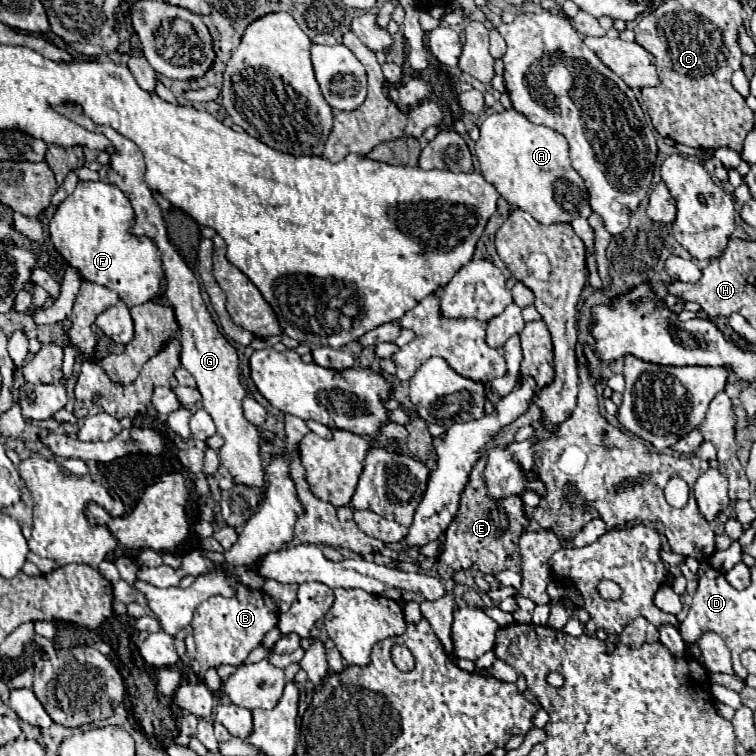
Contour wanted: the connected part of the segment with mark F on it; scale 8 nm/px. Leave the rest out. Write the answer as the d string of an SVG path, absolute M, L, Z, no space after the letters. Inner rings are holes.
M100 180L78 182L76 190L56 208L56 214L50 220L50 236L60 256L70 266L78 268L84 280L102 284L114 290L128 306L136 306L152 300L160 290L162 262L160 252L150 238L130 234L132 224L132 204L118 186ZM132 260L138 262L138 268L132 268Z

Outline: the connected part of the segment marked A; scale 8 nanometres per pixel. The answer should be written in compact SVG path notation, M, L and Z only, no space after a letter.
M514 108L486 116L480 124L476 156L482 176L494 184L500 196L532 214L540 224L572 222L578 216L588 218L592 214L584 180L570 164L566 138L546 126L532 124Z

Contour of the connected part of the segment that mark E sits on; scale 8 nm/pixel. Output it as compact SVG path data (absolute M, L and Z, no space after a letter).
M482 456L472 474L470 482L466 484L462 498L460 498L460 510L446 530L446 542L444 542L444 552L438 558L438 574L440 578L452 578L454 572L458 570L468 570L472 564L480 568L482 574L494 574L500 570L522 570L522 556L518 548L520 536L528 528L528 516L524 512L524 502L522 496L508 496L504 500L492 500L486 494L486 484L484 484L484 464L486 458Z

